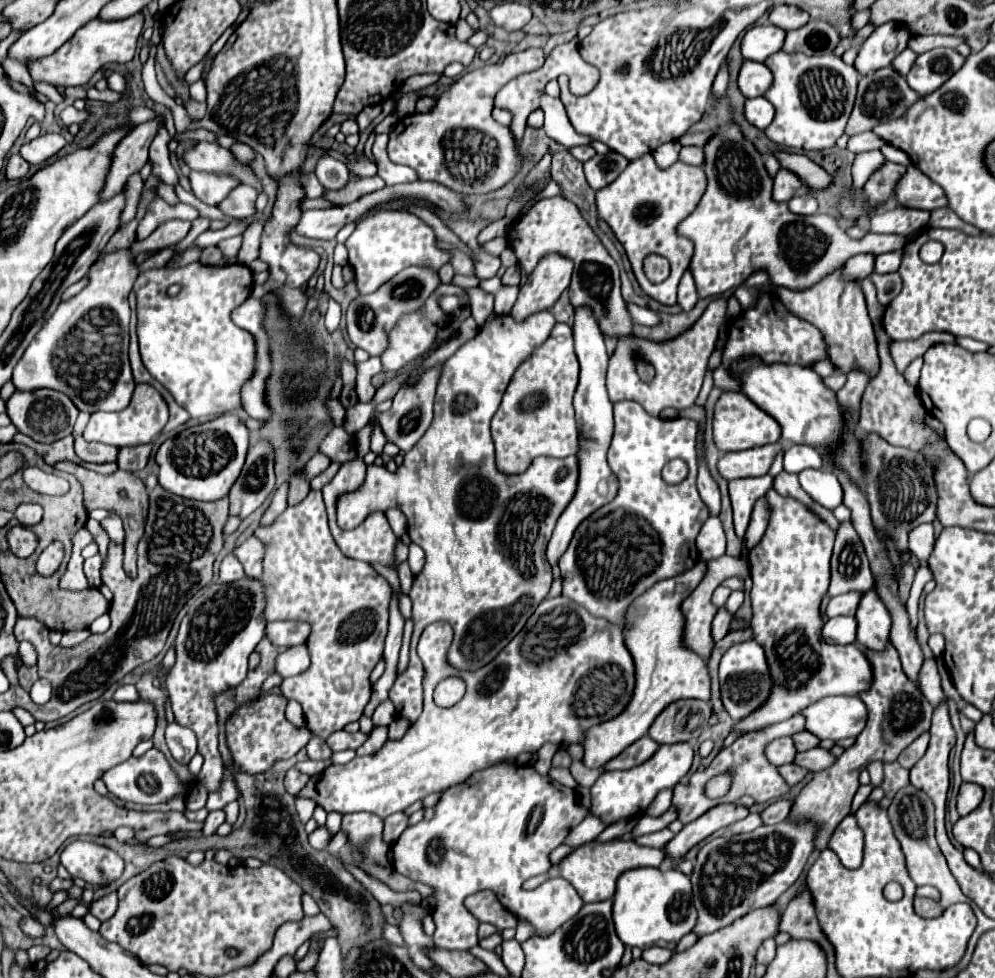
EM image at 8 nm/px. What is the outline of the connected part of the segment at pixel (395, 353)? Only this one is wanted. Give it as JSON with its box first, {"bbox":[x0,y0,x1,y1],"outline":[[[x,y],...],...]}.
{"bbox":[382,284,456,372],"outline":[[[440,284],[436,290],[434,290],[434,294],[430,296],[430,300],[426,300],[426,306],[420,310],[420,312],[416,312],[416,314],[410,314],[410,316],[404,316],[402,320],[400,320],[400,324],[390,332],[390,348],[382,354],[382,370],[384,372],[398,372],[400,368],[404,368],[408,362],[412,362],[414,358],[418,358],[420,354],[424,354],[428,348],[430,348],[430,344],[434,342],[434,338],[436,338],[436,332],[440,330],[440,328],[444,328],[444,326],[448,326],[448,316],[438,308],[438,304],[436,304],[436,300],[438,300],[438,296],[442,296],[442,294],[454,294],[456,292],[456,286],[446,286],[446,284]]]}

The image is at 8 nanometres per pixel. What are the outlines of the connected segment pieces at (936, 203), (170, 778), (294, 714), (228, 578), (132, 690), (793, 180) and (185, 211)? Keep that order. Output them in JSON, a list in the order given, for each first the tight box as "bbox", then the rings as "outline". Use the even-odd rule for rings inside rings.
[{"bbox":[894,166,946,210],"outline":[[[908,166],[906,174],[898,180],[894,188],[894,196],[904,208],[918,210],[934,210],[946,206],[946,196],[942,196],[942,188],[938,188],[926,174],[918,172],[918,168]]]},{"bbox":[102,748,182,804],"outline":[[[156,748],[148,750],[140,758],[132,756],[126,762],[114,766],[112,770],[106,772],[106,776],[102,776],[102,780],[104,780],[110,794],[114,794],[120,800],[136,802],[136,804],[162,804],[162,802],[174,798],[182,790],[182,784],[174,776],[174,772],[170,770],[164,754]]]},{"bbox":[286,700,306,728],"outline":[[[294,700],[288,702],[288,708],[286,708],[286,718],[296,726],[296,728],[306,728],[306,718],[304,718],[304,712],[302,712],[302,706]]]},{"bbox":[220,556,244,582],"outline":[[[226,556],[220,564],[220,580],[222,582],[234,582],[242,576],[244,576],[242,564],[238,560],[234,560],[234,556]]]},{"bbox":[114,685,139,702],"outline":[[[134,685],[120,686],[114,692],[114,700],[116,702],[135,702],[139,699],[139,693]]]},{"bbox":[772,170,802,202],"outline":[[[780,170],[774,178],[774,188],[772,188],[772,198],[776,202],[790,202],[798,190],[802,188],[802,182],[798,180],[798,176],[794,176],[792,172]]]},{"bbox":[170,204,200,220],"outline":[[[176,204],[176,206],[170,206],[170,214],[174,214],[174,218],[180,218],[180,220],[196,220],[200,216],[200,212],[188,204]]]}]

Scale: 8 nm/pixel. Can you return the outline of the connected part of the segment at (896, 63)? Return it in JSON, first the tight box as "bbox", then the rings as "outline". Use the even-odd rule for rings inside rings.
{"bbox":[892,48,916,76],"outline":[[[906,48],[904,52],[900,52],[900,54],[892,60],[892,68],[894,68],[898,74],[906,76],[906,74],[908,74],[908,70],[912,68],[914,60],[916,60],[916,54],[914,54],[910,48]]]}

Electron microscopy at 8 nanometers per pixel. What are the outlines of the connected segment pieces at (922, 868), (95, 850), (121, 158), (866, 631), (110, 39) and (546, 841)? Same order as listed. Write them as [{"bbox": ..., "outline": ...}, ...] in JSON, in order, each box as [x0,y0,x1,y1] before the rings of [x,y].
[{"bbox":[888,786,970,918],"outline":[[[904,786],[894,794],[892,804],[888,806],[888,816],[890,816],[890,822],[892,822],[894,834],[900,842],[900,846],[902,846],[910,878],[916,882],[916,886],[930,884],[930,886],[936,886],[942,894],[940,902],[934,902],[934,900],[914,902],[914,910],[924,918],[936,918],[948,906],[952,906],[956,902],[970,902],[960,892],[954,876],[950,876],[950,868],[948,868],[948,864],[946,864],[938,844],[936,844],[936,838],[934,838],[934,804],[932,804],[932,800],[922,790],[914,788],[914,786]]]},{"bbox":[60,840,124,886],"outline":[[[88,840],[68,844],[60,854],[60,862],[72,878],[80,878],[92,886],[110,884],[124,872],[124,860],[114,850]]]},{"bbox":[100,114,164,202],"outline":[[[156,114],[154,120],[148,120],[144,124],[138,124],[130,130],[130,134],[118,144],[116,154],[112,158],[110,174],[106,176],[106,186],[102,190],[100,202],[110,200],[110,196],[118,194],[126,180],[140,172],[140,168],[148,162],[148,148],[154,136],[158,134],[158,128],[164,124],[164,116]]]},{"bbox":[856,592,890,650],"outline":[[[864,592],[856,610],[858,644],[868,650],[882,650],[890,640],[890,612],[872,592]]]},{"bbox":[28,14,144,86],"outline":[[[134,14],[124,20],[102,20],[96,16],[88,24],[84,24],[74,38],[70,38],[66,44],[62,44],[60,50],[56,50],[50,56],[30,60],[28,70],[32,80],[46,80],[50,84],[64,84],[64,86],[82,86],[88,84],[90,78],[104,68],[106,64],[126,64],[134,58],[136,54],[136,42],[138,36],[142,34],[144,26],[144,16]]]},{"bbox":[392,760,588,950],"outline":[[[510,760],[510,762],[498,762],[496,766],[492,766],[492,768],[486,768],[486,770],[480,770],[480,772],[474,772],[466,782],[462,782],[462,784],[456,784],[456,786],[452,786],[452,788],[448,788],[448,790],[444,790],[442,792],[442,796],[440,796],[440,800],[436,802],[436,806],[434,806],[434,816],[432,816],[432,820],[428,820],[428,822],[418,822],[418,824],[414,824],[414,826],[410,826],[410,828],[406,828],[402,834],[400,834],[400,838],[392,844],[392,860],[394,860],[394,870],[396,872],[400,872],[400,874],[404,874],[404,876],[408,876],[408,878],[412,878],[414,882],[422,882],[422,884],[428,884],[433,889],[433,896],[436,899],[436,906],[432,910],[431,914],[434,916],[435,923],[435,932],[434,936],[434,944],[436,946],[440,946],[440,948],[446,948],[446,950],[470,950],[472,946],[476,946],[478,944],[478,940],[476,940],[476,930],[478,930],[478,920],[464,908],[464,898],[466,896],[470,896],[470,894],[476,894],[478,890],[492,890],[496,896],[498,896],[498,900],[502,902],[502,906],[504,908],[508,908],[510,912],[516,912],[516,914],[520,914],[522,918],[526,918],[534,928],[536,928],[536,932],[540,934],[540,936],[546,936],[548,932],[552,932],[552,930],[556,930],[558,926],[562,926],[566,920],[570,920],[572,916],[576,916],[576,912],[584,906],[584,902],[582,902],[582,898],[578,896],[578,892],[574,890],[574,886],[570,884],[570,882],[566,882],[566,880],[562,880],[562,878],[552,878],[552,880],[546,880],[544,884],[540,884],[536,890],[532,890],[532,892],[524,892],[522,890],[522,882],[524,880],[528,880],[528,878],[532,878],[532,876],[536,876],[536,874],[542,874],[542,872],[546,872],[552,864],[548,862],[548,854],[556,848],[556,846],[560,846],[562,844],[562,840],[568,836],[568,832],[576,826],[576,824],[580,824],[584,818],[588,816],[588,810],[584,808],[584,806],[580,806],[580,802],[578,802],[578,798],[576,798],[576,794],[564,794],[558,786],[554,786],[554,782],[548,778],[548,776],[542,776],[542,774],[538,774],[532,766],[516,766],[516,762],[514,760]]]}]

